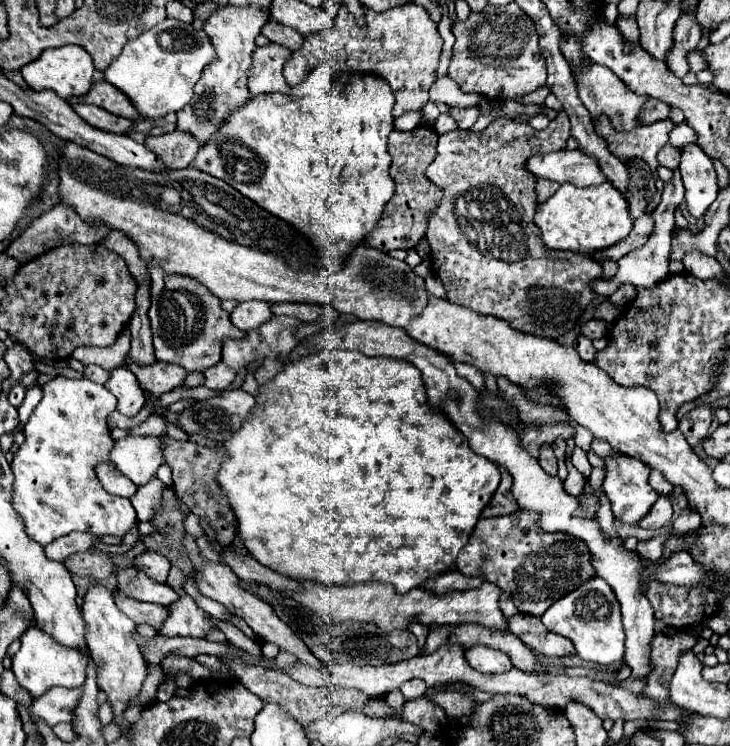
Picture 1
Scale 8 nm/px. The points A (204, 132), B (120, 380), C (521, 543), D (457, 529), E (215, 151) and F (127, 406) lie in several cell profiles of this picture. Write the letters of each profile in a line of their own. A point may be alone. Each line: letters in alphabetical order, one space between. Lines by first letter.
A
B F
C
D
E

